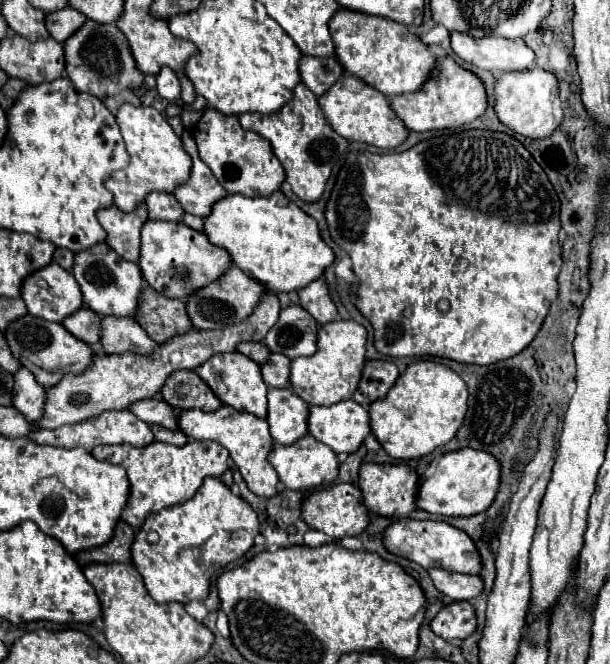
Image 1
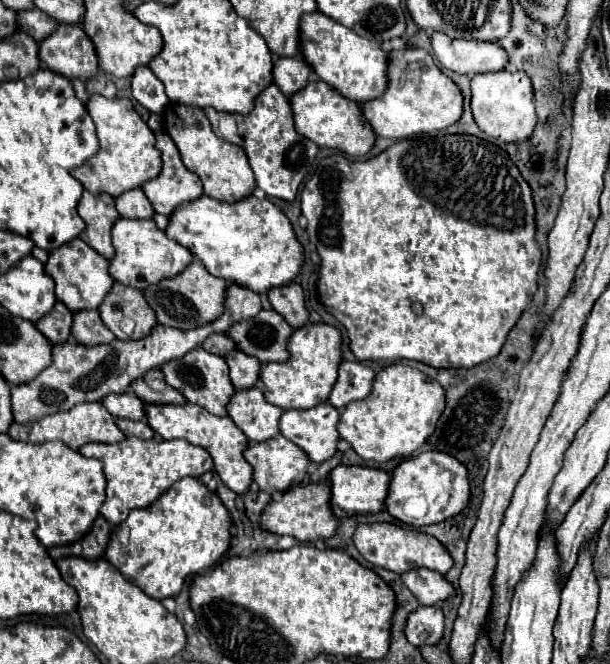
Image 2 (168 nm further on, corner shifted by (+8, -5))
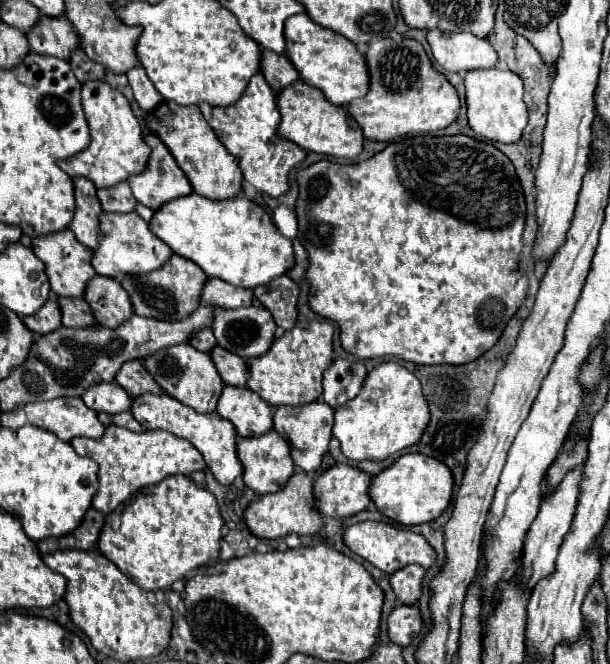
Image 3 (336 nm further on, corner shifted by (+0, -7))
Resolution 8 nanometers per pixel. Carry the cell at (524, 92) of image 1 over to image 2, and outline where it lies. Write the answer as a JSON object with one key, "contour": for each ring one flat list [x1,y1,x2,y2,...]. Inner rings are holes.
{"contour":[[494,72,494,74,476,74,472,78,472,114,480,130,500,142,522,142,530,138,538,124,536,106,534,106,534,88,530,78,524,72]]}

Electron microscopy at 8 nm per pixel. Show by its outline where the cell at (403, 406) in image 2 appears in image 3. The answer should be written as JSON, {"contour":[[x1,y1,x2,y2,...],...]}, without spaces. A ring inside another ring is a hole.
{"contour":[[382,362,366,374,362,390,356,398,346,402,344,406,334,410,334,426,332,436,340,442,340,450,348,460,384,460,394,452,400,452,412,444,416,444,430,422,430,410,424,400,418,378,408,372,398,362]]}

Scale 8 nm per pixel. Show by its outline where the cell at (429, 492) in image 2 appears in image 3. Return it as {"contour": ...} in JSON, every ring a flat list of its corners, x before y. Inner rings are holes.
{"contour":[[402,454,398,460,392,462,392,466,372,476,368,496,376,504,380,514,394,522,412,526,438,518,450,504,452,488,452,474,442,462,424,454]]}

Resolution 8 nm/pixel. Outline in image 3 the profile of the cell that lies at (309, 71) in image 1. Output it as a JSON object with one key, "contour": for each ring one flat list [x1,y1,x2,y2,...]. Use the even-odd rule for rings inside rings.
{"contour":[[262,50,260,72,266,78,266,82,270,82,270,86,274,86,274,92,278,92,284,86,298,80,298,72,292,66,292,62,288,60,288,56,286,54,274,54,270,50]]}

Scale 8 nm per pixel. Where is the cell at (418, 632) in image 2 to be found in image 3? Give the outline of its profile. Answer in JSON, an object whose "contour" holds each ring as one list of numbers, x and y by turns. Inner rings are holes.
{"contour":[[396,606,388,616,388,636,398,646,408,646,422,632,422,618,416,606]]}

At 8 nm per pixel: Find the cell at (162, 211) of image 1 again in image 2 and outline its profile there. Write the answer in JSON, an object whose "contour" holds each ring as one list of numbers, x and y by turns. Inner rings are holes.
{"contour":[[140,188,120,194,116,198,116,208,122,218,152,218,156,214,154,206,146,200,146,194]]}

